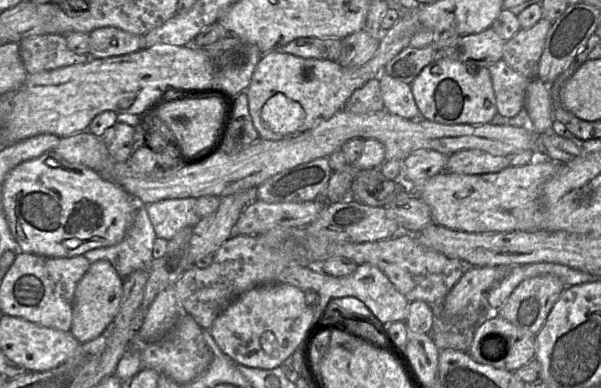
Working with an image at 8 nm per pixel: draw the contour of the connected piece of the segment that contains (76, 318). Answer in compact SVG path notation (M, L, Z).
M98 260L90 264L90 268L78 283L74 295L71 333L80 343L97 338L113 322L119 311L123 283L124 279L109 261Z

